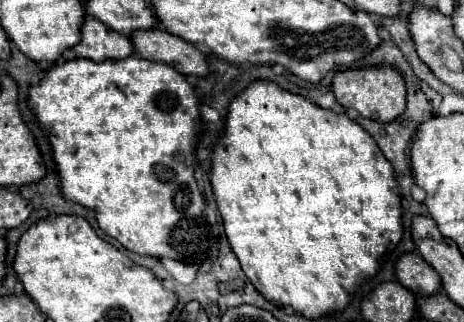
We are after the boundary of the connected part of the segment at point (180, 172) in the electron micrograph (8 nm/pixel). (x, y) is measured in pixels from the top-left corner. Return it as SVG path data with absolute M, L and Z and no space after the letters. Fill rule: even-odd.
M126 57L126 59L108 59L102 63L94 63L90 59L72 59L72 61L60 61L54 63L50 67L50 71L46 73L46 77L40 81L38 87L30 89L30 97L28 97L28 105L30 109L36 113L36 119L42 127L48 127L52 131L50 135L50 143L54 149L54 161L58 165L58 175L60 175L60 185L62 185L62 193L66 199L80 203L88 209L92 209L96 213L98 219L98 227L118 239L122 243L122 247L126 247L132 253L138 255L150 255L150 257L170 257L170 259L178 259L184 263L204 263L210 257L210 251L214 247L214 235L210 231L210 225L206 221L206 201L204 195L196 183L194 177L194 145L198 141L198 127L196 123L200 121L200 101L192 89L192 85L186 81L186 77L176 71L174 67L166 65L166 63L150 63L148 59L138 59L138 57Z

